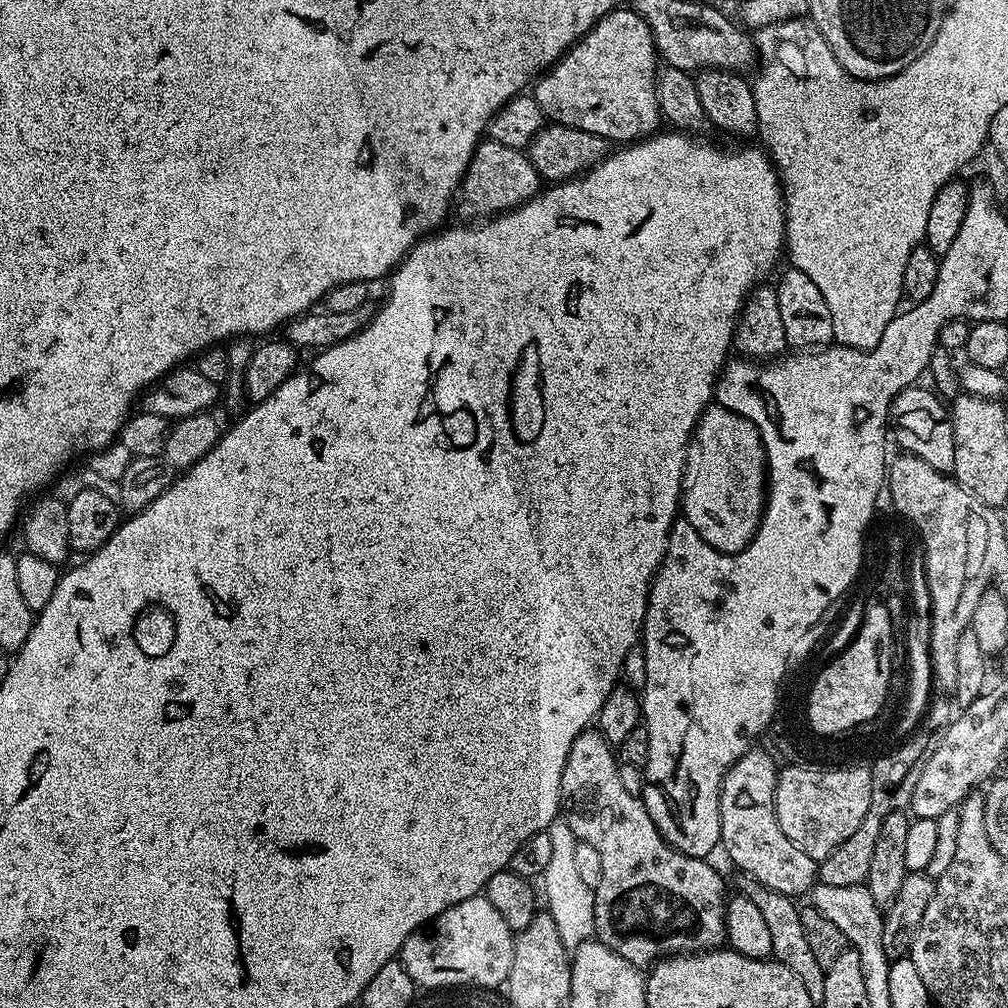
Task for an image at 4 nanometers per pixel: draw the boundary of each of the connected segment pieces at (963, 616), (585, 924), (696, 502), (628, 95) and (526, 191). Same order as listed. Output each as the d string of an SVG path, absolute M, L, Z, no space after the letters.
M900 454L888 466L888 495L890 504L897 508L914 527L920 531L924 539L922 553L924 560L925 578L929 588L931 604L931 624L929 626L929 660L932 663L933 681L941 689L954 689L957 671L958 638L972 623L974 609L978 606L978 598L989 591L992 576L984 572L992 564L992 551L1004 540L1004 524L999 520L997 509L986 508L970 490L957 484L949 473L934 470L922 458Z
M557 818L548 825L550 834L551 853L550 862L546 865L542 877L544 892L542 888L542 900L548 903L547 915L554 918L554 926L558 926L558 934L562 942L569 950L576 949L579 944L585 944L596 936L594 922L594 889L586 886L577 873L574 862L574 846L577 844L576 835L570 830L570 826L563 818Z
M712 404L696 421L688 446L681 511L699 537L720 553L747 548L760 528L767 503L767 460L760 431L734 411Z
M621 6L600 19L573 48L564 53L560 61L535 81L534 95L551 123L574 126L598 134L609 142L614 139L620 140L616 142L639 142L653 135L662 124L656 93L657 71L658 53L650 26L646 26L644 19L631 7Z
M484 138L472 156L472 165L468 167L468 175L458 193L458 212L460 208L464 216L480 216L476 218L498 216L533 200L541 188L538 170L534 170L521 149L502 146L502 142Z

